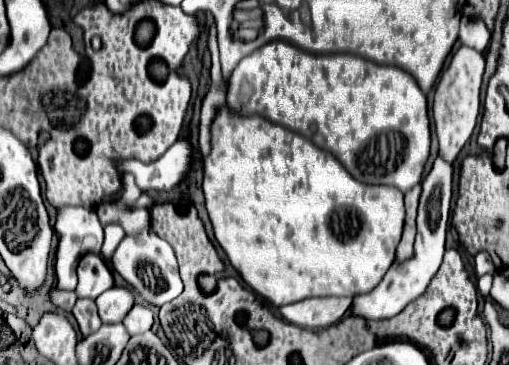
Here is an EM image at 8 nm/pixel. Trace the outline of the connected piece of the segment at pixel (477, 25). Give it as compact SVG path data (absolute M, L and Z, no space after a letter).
M464 16L462 24L460 24L460 42L474 50L484 52L490 42L490 32L482 20L472 20L472 18Z

